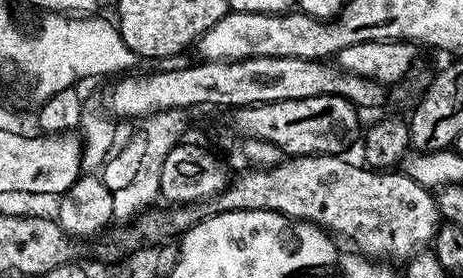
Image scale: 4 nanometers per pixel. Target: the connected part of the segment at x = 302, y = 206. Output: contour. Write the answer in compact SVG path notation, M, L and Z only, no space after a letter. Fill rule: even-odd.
M291 155L271 168L251 167L218 194L218 208L224 213L271 209L356 241L368 258L410 261L415 256L411 239L411 184L415 180L403 171L372 171L362 164L346 165L343 160L339 155Z

